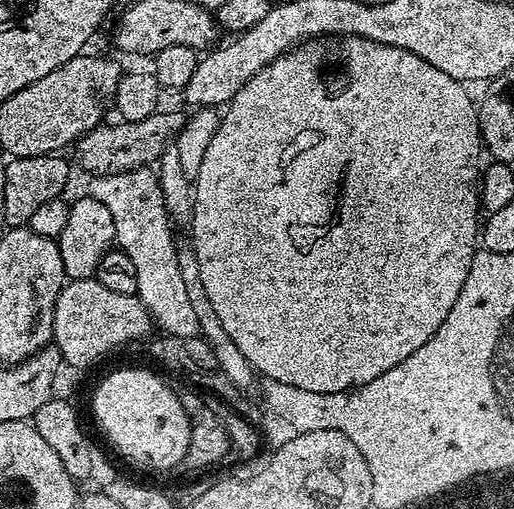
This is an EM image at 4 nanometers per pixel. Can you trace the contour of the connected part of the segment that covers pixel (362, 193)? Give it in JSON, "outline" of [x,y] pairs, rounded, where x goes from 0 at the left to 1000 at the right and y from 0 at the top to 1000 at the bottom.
{"outline":[[[677,69],[599,77],[568,92],[553,108],[541,108],[531,122],[516,128],[516,136],[502,139],[449,193],[449,200],[440,204],[422,261],[414,261],[414,277],[407,277],[407,293],[399,293],[399,310],[391,314],[391,332],[375,354],[377,407],[368,428],[372,440],[368,468],[383,497],[383,521],[391,528],[391,560],[399,560],[399,583],[407,583],[416,611],[422,613],[422,631],[430,631],[430,646],[446,654],[453,678],[461,678],[461,686],[473,695],[473,713],[482,723],[498,721],[510,743],[554,749],[554,756],[578,756],[578,764],[601,764],[601,772],[663,772],[710,756],[726,749],[726,741],[741,741],[741,733],[765,725],[765,717],[780,717],[780,709],[788,709],[796,694],[811,694],[811,686],[819,686],[819,678],[827,678],[827,670],[835,670],[835,662],[842,662],[842,654],[858,646],[858,631],[874,623],[874,607],[881,607],[881,591],[889,591],[889,576],[897,576],[897,560],[905,560],[905,544],[916,527],[916,509],[924,503],[928,472],[936,462],[936,409],[928,361],[936,342],[932,303],[938,306],[944,291],[940,263],[932,259],[926,196],[916,196],[914,183],[901,171],[907,169],[895,157],[874,151],[874,143],[858,143],[858,136],[835,128],[835,120],[788,96],[735,84],[724,77],[706,77],[700,69]]]}

